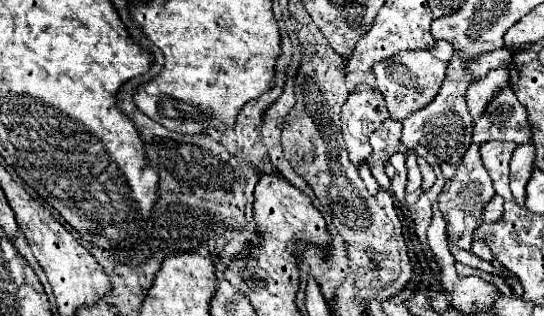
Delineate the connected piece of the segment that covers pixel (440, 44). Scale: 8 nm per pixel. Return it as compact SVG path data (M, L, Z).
M437 39L435 45L429 49L437 59L445 59L449 61L451 55L453 55L453 45L449 41L443 41L443 39Z

